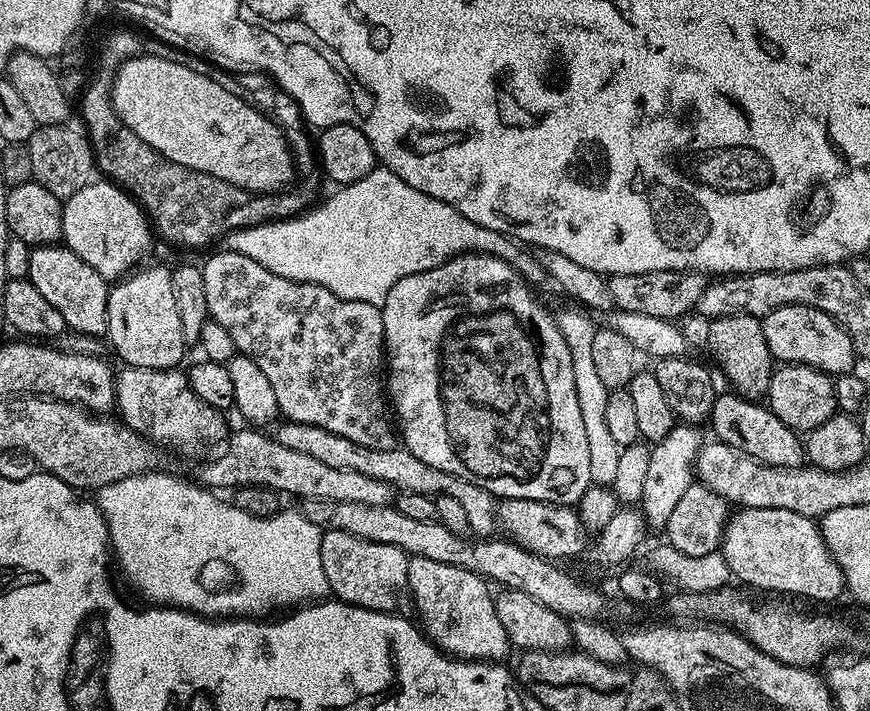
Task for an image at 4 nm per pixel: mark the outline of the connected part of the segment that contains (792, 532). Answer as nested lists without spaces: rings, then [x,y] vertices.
[[[744,508],[730,519],[724,532],[721,553],[728,562],[731,575],[754,588],[782,592],[818,602],[828,602],[843,595],[844,575],[837,560],[829,552],[821,536],[819,525],[811,518],[781,508]]]

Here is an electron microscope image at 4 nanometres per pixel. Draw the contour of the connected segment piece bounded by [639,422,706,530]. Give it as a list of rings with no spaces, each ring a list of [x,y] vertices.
[[[680,422],[670,430],[670,434],[666,434],[666,438],[660,444],[651,445],[650,467],[646,470],[646,487],[642,490],[639,503],[649,529],[667,529],[670,513],[675,510],[678,501],[682,499],[682,494],[690,490],[694,482],[697,456],[706,443],[705,437],[700,437],[700,431],[697,425]]]

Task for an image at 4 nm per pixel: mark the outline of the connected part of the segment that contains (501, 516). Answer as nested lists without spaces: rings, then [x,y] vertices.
[[[514,498],[501,499],[496,506],[496,522],[503,535],[520,544],[527,550],[539,556],[545,556],[553,562],[565,562],[571,556],[576,556],[589,543],[589,533],[584,531],[580,521],[580,513],[575,507],[567,504],[547,504],[541,500]]]

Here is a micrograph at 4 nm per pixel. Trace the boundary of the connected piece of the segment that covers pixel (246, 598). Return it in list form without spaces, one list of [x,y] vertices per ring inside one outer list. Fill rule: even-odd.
[[[153,470],[144,472],[141,476],[122,478],[118,482],[110,482],[105,488],[99,489],[98,507],[108,527],[108,539],[114,560],[120,563],[124,576],[145,596],[145,601],[156,606],[171,606],[183,608],[185,612],[194,612],[197,616],[209,618],[260,618],[265,614],[272,614],[275,608],[292,610],[297,606],[303,606],[309,602],[319,602],[329,595],[326,582],[326,570],[322,570],[322,542],[320,537],[322,529],[314,526],[310,518],[304,516],[303,511],[287,512],[281,510],[273,516],[256,518],[254,514],[246,514],[246,510],[238,510],[235,504],[227,499],[219,500],[215,491],[201,486],[199,483],[187,484],[176,476],[171,476],[165,470]]]

